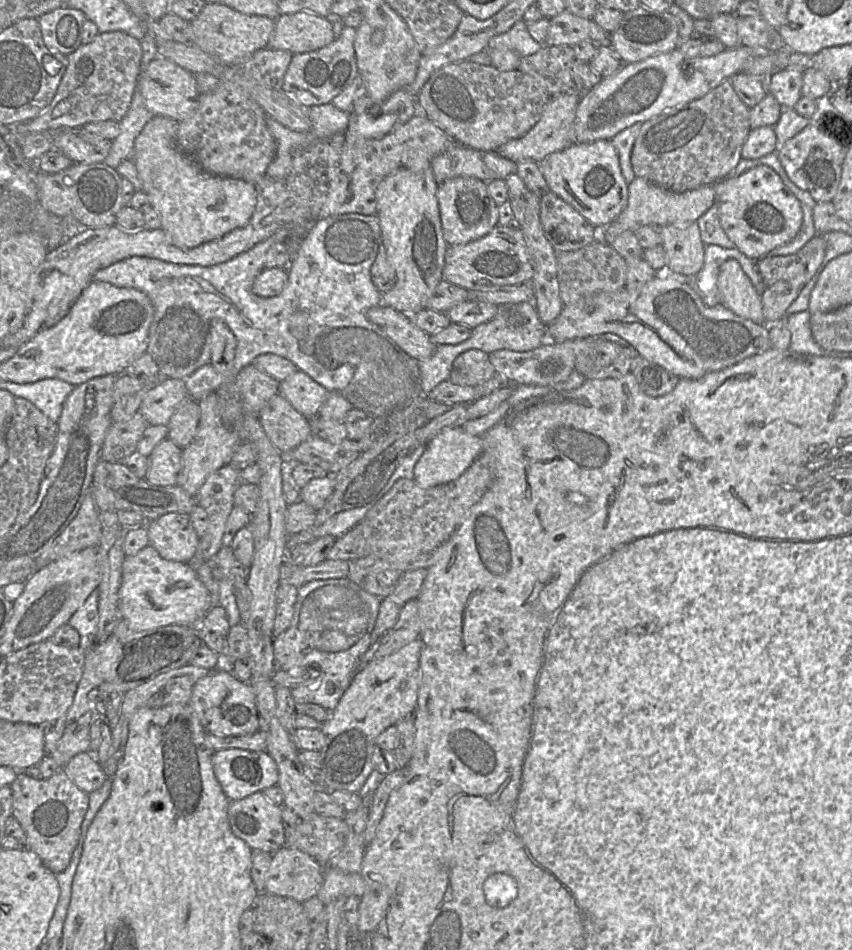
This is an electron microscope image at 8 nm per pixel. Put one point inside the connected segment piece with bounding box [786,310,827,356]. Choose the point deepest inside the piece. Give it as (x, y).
(801, 341)

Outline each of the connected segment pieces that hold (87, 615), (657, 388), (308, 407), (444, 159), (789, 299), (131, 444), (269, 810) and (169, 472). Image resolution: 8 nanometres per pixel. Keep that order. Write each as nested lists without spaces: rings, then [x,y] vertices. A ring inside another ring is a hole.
[[[94,589],[67,622],[80,636],[79,647],[84,652],[95,642],[98,624],[98,590]]]
[[[639,355],[633,362],[631,373],[643,393],[649,397],[666,395],[675,388],[679,380],[679,377]]]
[[[296,369],[286,379],[279,382],[278,394],[306,418],[318,415],[329,391],[303,371]]]
[[[452,139],[448,147],[431,161],[435,181],[439,185],[459,176],[475,177],[485,183],[495,179],[494,172],[483,161],[483,153]]]
[[[777,281],[765,288],[761,295],[763,315],[766,325],[770,325],[785,317],[785,312],[796,299],[800,290],[788,281]]]
[[[139,412],[126,422],[111,423],[101,447],[100,458],[105,462],[124,464],[136,452],[137,444],[148,426]]]
[[[263,792],[230,801],[228,820],[233,834],[252,849],[274,853],[285,845],[282,807],[268,801]]]
[[[169,439],[159,442],[149,458],[149,467],[145,479],[157,486],[173,486],[177,484],[181,468],[181,449]]]

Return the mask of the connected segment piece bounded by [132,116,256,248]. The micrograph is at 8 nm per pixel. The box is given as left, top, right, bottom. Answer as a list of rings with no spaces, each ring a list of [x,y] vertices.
[[[163,116],[148,121],[134,141],[133,163],[152,209],[159,215],[168,240],[181,248],[192,248],[223,237],[243,227],[256,206],[254,184],[204,171],[176,145],[178,122]]]

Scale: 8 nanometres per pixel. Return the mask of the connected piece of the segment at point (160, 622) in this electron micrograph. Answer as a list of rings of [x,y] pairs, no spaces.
[[[150,545],[135,555],[125,556],[119,589],[119,610],[122,620],[125,620],[132,630],[144,631],[170,624],[197,627],[213,604],[213,598],[190,564],[166,560]]]

